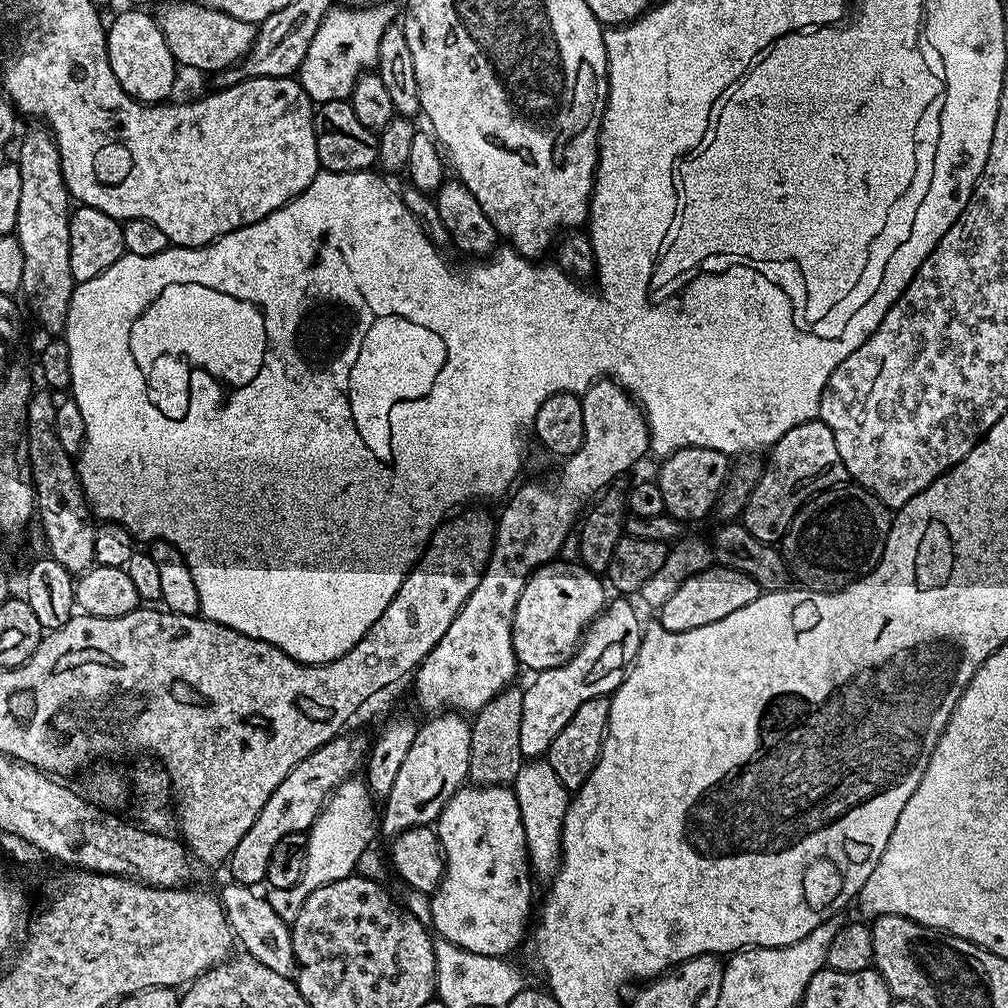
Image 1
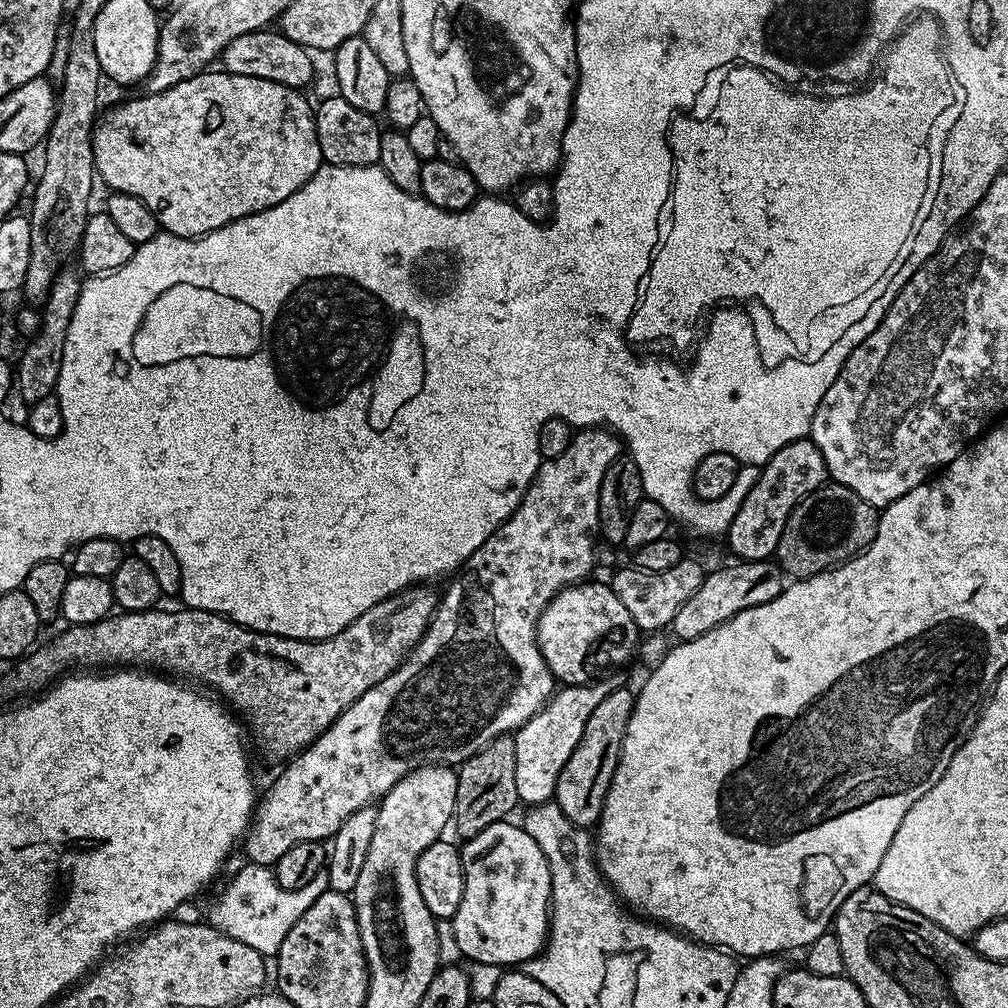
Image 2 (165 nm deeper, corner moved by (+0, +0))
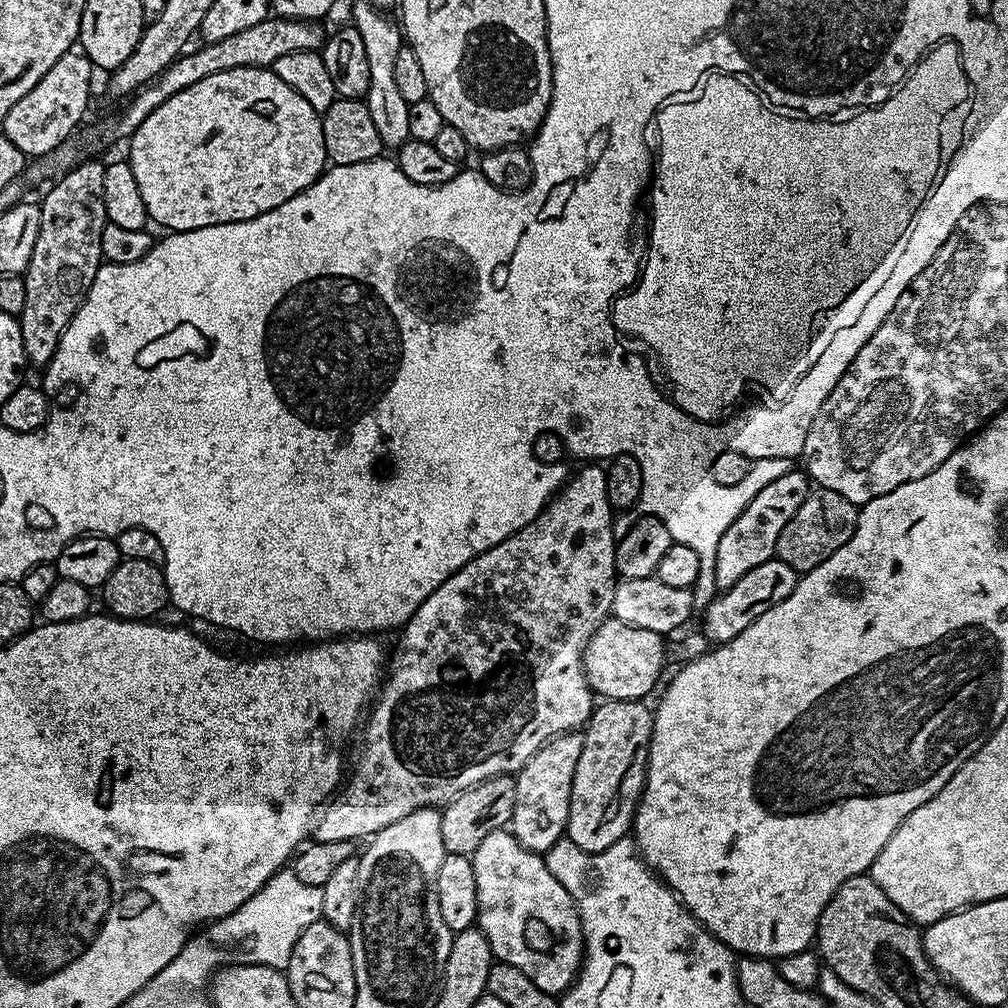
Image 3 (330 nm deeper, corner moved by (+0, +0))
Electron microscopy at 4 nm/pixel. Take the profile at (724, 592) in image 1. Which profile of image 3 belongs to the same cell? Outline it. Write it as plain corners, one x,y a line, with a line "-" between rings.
775,558
762,562
762,566
754,566
754,570
750,570
744,577
738,578
738,582
734,582
734,586
723,589
702,612
702,618
704,618
702,631
705,638
713,645
725,644
738,638
738,634
742,634
742,630
746,630
746,626
750,626
758,618
762,618
762,614
766,614
766,610
770,610
770,606
778,606
778,602
790,598
797,579
798,573
793,568
786,566
786,562

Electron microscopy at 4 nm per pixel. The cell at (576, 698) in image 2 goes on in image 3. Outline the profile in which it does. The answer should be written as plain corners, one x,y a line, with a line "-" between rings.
561,732
552,740
547,740
539,750
532,755
522,766
520,771
515,773
516,777
516,801
510,821
510,831
517,842
527,852
538,852
546,854
562,839
568,826
568,811
570,810
570,790
574,782
574,769
578,767
578,758
582,754
582,742
584,732

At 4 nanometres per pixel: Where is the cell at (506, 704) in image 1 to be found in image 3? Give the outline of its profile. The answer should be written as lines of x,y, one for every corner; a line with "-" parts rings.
515,775
491,776
449,800
440,812
445,853
471,856
478,846
482,846
482,838
486,838
486,834
501,831
511,821
515,801

